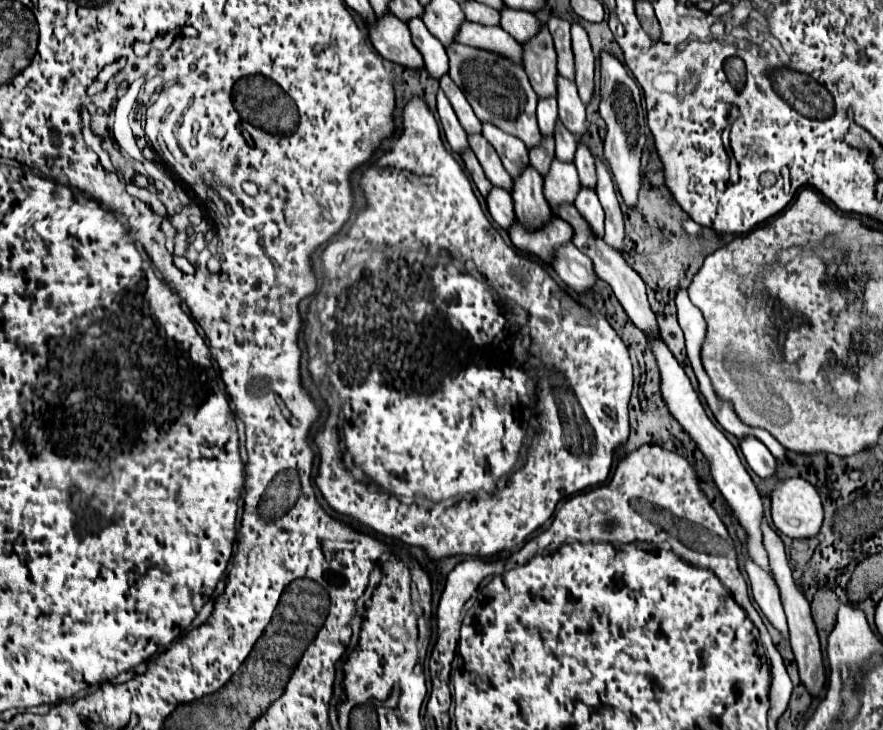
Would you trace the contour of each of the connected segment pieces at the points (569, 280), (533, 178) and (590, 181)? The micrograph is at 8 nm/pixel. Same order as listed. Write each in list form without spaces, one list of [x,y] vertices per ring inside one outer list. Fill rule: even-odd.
[[[564,244],[554,254],[554,270],[562,282],[578,294],[586,294],[598,282],[598,276],[592,268],[592,260],[582,254],[574,244]]]
[[[528,166],[520,174],[520,178],[514,180],[512,198],[514,198],[516,216],[520,218],[520,222],[524,222],[526,228],[546,226],[552,220],[550,218],[552,210],[548,206],[548,200],[544,198],[542,176],[532,166]]]
[[[578,144],[578,150],[576,150],[576,168],[578,168],[578,174],[580,174],[580,182],[582,186],[586,188],[592,188],[596,190],[596,164],[594,164],[594,156],[590,154],[590,150],[584,146],[584,144]]]

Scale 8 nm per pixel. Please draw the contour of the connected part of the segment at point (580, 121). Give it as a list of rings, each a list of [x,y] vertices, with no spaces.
[[[558,78],[558,108],[560,108],[560,122],[578,138],[582,138],[588,132],[586,126],[586,106],[582,104],[576,84]]]

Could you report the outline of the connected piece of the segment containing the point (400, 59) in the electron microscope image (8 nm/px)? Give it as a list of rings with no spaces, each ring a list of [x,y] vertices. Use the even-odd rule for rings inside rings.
[[[388,14],[384,18],[378,18],[378,22],[370,28],[370,38],[376,48],[376,52],[394,64],[400,64],[404,68],[422,68],[424,60],[420,50],[412,44],[408,24],[396,18],[394,14]]]

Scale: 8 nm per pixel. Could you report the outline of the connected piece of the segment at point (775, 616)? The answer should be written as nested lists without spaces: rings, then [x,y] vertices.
[[[734,520],[736,524],[736,534],[742,542],[742,552],[746,556],[746,572],[748,572],[748,578],[750,578],[750,586],[752,586],[752,596],[756,600],[756,604],[760,606],[762,614],[770,620],[770,624],[788,640],[788,624],[786,624],[786,614],[784,614],[784,608],[780,604],[780,594],[778,594],[778,588],[772,580],[772,576],[768,572],[764,572],[760,566],[756,566],[752,562],[752,558],[748,556],[748,550],[746,550],[746,536],[744,536],[744,530],[740,528],[740,524]]]

